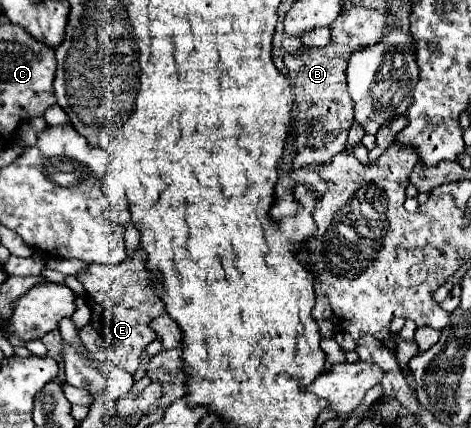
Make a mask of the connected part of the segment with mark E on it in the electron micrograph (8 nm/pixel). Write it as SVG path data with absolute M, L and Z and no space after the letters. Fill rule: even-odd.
M138 246L120 264L88 264L78 274L92 308L92 318L86 326L78 328L78 338L86 354L74 352L72 344L62 342L62 360L68 384L88 390L92 396L96 396L106 390L106 376L100 372L102 364L110 362L130 374L138 370L144 348L158 338L158 334L148 324L166 312L166 306L158 296L162 292L160 274L150 270L146 262L146 250Z

